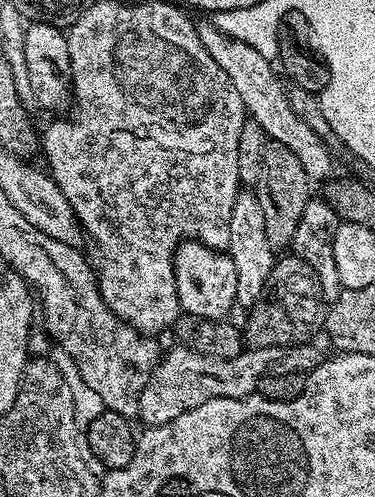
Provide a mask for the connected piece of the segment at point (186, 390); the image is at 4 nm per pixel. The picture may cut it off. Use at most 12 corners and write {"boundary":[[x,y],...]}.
{"boundary":[[312,343],[215,359],[165,350],[140,394],[157,427],[211,399],[244,399],[258,381],[313,371]]}

